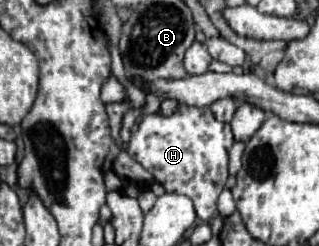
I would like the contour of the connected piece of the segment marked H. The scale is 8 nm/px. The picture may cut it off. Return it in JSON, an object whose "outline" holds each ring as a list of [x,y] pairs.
{"outline":[[[179,105],[169,117],[145,115],[131,135],[127,153],[141,163],[157,183],[169,193],[185,195],[193,201],[199,219],[207,221],[217,213],[217,197],[229,177],[227,159],[233,145],[233,133],[227,123],[215,121],[209,107]]]}

